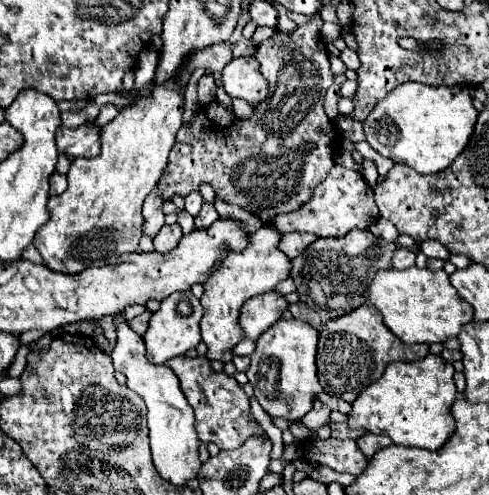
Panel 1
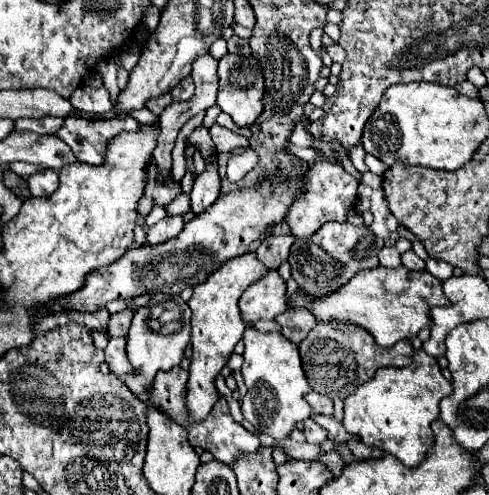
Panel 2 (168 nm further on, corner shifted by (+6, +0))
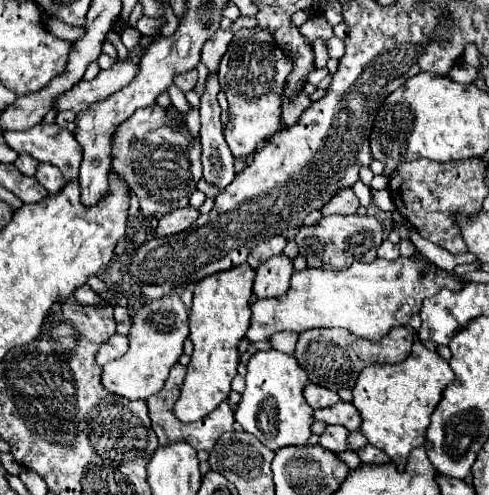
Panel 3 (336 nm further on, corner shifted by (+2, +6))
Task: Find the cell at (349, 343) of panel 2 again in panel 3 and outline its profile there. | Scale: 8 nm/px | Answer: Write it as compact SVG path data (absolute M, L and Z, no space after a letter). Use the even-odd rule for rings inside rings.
M396 327L384 341L368 341L354 337L352 333L344 329L308 329L300 333L300 339L296 343L296 359L300 367L308 373L310 381L316 385L322 385L330 391L340 391L342 387L352 389L358 381L358 375L368 365L386 365L386 363L400 363L404 357L408 357L412 349L412 335L406 327Z

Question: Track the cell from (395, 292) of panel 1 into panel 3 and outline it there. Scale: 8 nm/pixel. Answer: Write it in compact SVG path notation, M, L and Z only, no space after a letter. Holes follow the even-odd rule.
M400 257L396 261L376 259L372 263L352 263L344 271L304 269L296 271L288 293L270 299L258 299L252 305L252 321L246 337L264 341L278 331L302 333L314 327L342 327L370 341L380 341L394 327L408 325L410 317L420 313L422 301L436 295L440 289L456 291L460 283L446 271L430 273L420 261Z

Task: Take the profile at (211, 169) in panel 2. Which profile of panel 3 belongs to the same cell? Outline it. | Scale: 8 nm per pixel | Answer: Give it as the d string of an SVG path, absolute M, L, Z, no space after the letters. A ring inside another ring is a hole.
M212 75L206 81L206 93L200 99L200 117L202 117L202 129L200 129L200 143L202 143L202 169L204 179L224 189L234 179L234 157L228 149L228 143L224 139L222 121L220 121L220 105L216 101L216 93L220 91L218 77Z

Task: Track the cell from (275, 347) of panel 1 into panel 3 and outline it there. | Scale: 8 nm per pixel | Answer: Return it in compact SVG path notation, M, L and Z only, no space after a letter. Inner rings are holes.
M276 349L256 351L248 361L246 389L236 409L236 421L244 427L244 431L260 439L272 451L286 445L304 445L310 437L310 425L314 423L314 409L302 395L306 383L308 375L294 355L286 355Z

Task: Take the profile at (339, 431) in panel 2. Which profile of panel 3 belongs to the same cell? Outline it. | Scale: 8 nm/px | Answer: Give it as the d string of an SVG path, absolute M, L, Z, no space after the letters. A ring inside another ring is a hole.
M338 401L336 405L332 407L326 407L326 409L316 409L314 411L314 421L324 421L326 425L344 425L348 431L360 431L360 415L356 413L354 405L352 403L344 403L344 401Z

